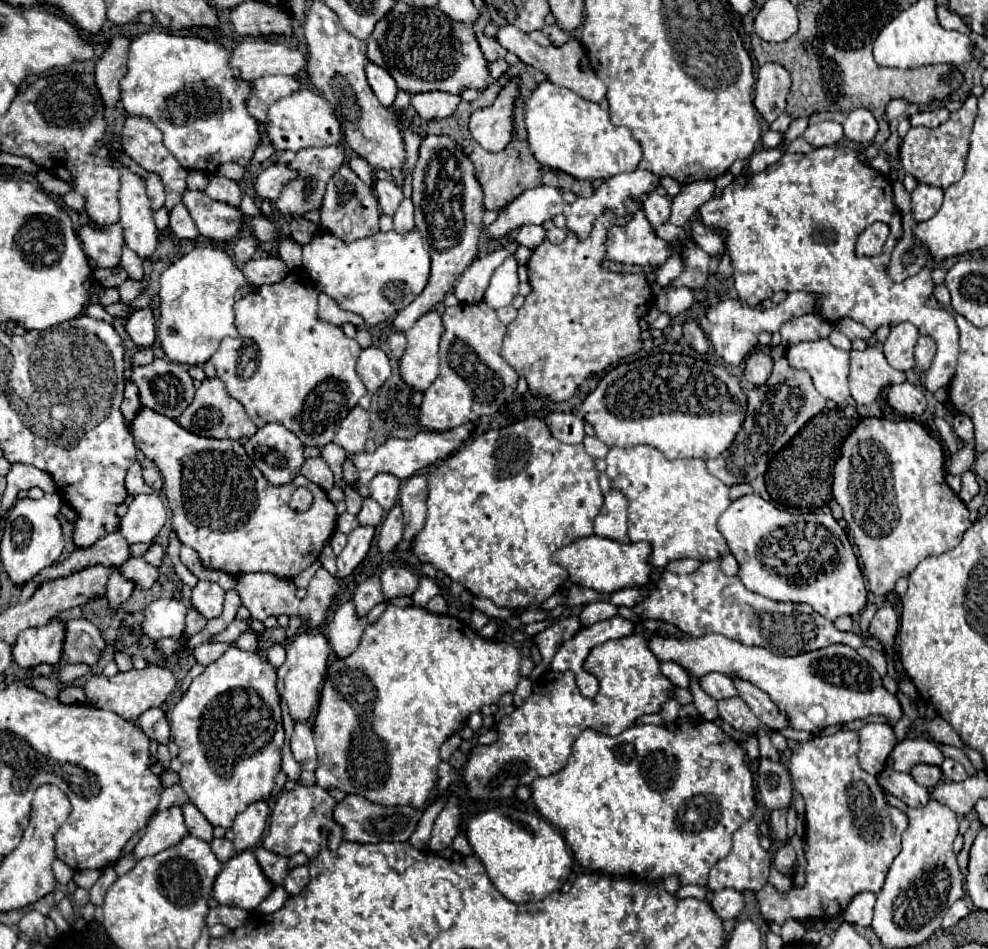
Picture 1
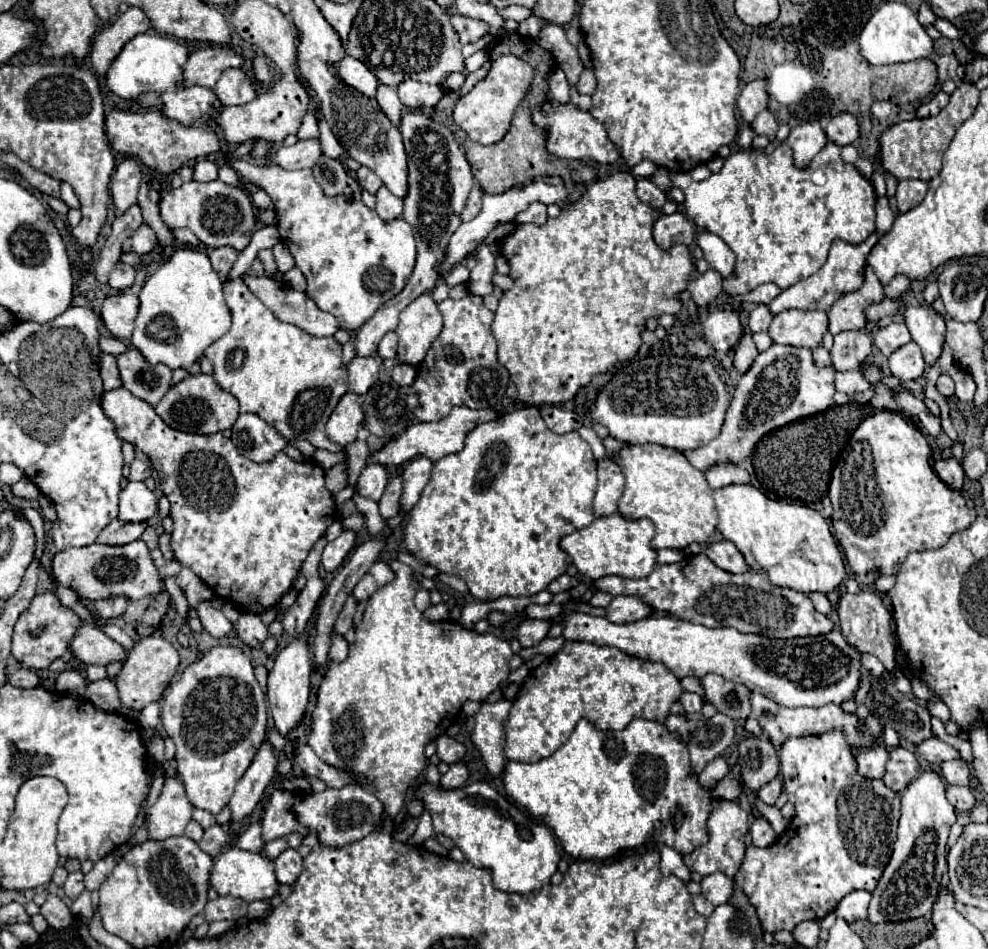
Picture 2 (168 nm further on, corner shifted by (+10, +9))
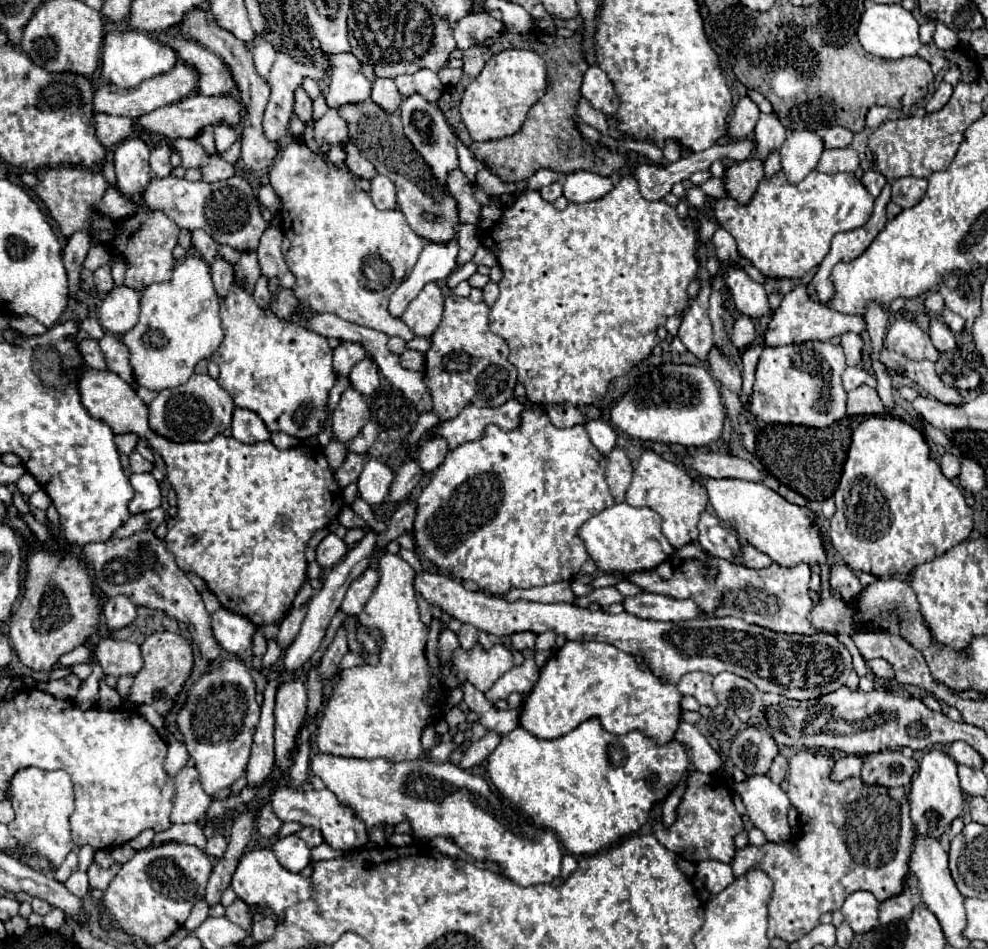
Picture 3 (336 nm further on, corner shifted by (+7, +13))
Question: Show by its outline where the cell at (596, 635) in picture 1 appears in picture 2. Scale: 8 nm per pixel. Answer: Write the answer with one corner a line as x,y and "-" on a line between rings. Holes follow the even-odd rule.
614,597
614,601
606,607
606,619
612,623
630,623
652,615
652,607
646,605
638,597

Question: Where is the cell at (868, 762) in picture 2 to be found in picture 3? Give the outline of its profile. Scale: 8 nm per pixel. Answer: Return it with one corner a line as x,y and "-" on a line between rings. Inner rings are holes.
845,755
837,759
833,767
833,781
841,781
845,777
859,777
863,769
863,757
861,755

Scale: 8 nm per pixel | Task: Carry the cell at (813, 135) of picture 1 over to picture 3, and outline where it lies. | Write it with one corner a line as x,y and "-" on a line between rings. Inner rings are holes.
791,131
781,145
781,167
789,181
803,181
819,163
823,139
815,131

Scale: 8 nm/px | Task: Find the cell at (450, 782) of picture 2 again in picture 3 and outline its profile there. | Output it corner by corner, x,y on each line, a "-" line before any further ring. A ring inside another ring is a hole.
487,733
479,741
471,741
467,745
467,749
463,751
459,767
461,769
469,769
469,767
479,765
483,759
489,757
489,753
493,753
493,749
499,745
499,741
501,741
501,737
497,733

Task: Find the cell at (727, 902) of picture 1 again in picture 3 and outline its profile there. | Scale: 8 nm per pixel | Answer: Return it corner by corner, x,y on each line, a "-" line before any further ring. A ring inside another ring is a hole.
701,861
697,863
697,877
703,881
705,889
715,897
723,889
727,889
735,877
731,871
731,865
721,861

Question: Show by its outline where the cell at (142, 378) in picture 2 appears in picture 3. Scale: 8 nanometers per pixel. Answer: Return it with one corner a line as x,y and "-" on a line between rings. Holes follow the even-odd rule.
105,333
105,337
99,341
99,345
101,345
103,353
105,353
109,371
117,373
131,387
137,387
137,381
135,381
135,375
133,375
133,369
131,369
131,363
129,363
131,353
123,345
123,341
117,335
113,335
113,333

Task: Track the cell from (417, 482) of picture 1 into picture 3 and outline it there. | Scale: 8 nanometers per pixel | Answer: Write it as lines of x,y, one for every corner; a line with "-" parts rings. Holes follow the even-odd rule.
429,439
429,441
417,451
417,463
419,463
421,471
423,471
423,473
433,473
433,471
441,465
441,461
443,461
443,457
445,457
447,451
449,451
449,449
447,449
445,441
433,441
433,439

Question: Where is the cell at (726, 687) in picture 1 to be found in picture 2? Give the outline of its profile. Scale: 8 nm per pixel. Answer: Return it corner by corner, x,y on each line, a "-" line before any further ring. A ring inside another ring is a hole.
704,675
704,699
712,703
718,713
728,715
734,721
744,721
750,715
750,691
746,685
732,683
720,675

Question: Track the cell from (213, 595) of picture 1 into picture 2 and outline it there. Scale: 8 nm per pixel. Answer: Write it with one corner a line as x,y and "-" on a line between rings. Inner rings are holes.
202,601
198,605
198,617
202,621
202,627
214,637
214,639
224,639
230,635
230,631
234,629
234,623
230,623
222,611
214,609
210,605
210,601

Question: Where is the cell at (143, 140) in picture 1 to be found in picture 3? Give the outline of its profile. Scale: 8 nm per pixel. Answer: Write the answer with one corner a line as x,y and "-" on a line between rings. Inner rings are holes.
99,113
99,115
95,115
95,123
97,123
97,139
101,141
103,147
119,145
137,133
135,121
129,117

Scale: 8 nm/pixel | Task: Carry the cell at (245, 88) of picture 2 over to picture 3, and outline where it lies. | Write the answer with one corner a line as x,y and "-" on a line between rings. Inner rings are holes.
161,35
159,39
167,45
171,45
185,63
193,65
201,73
199,93
203,93
203,95
229,95
237,89
229,67
215,53
207,51
205,47
201,47
199,43
195,43
191,39
173,37
173,35

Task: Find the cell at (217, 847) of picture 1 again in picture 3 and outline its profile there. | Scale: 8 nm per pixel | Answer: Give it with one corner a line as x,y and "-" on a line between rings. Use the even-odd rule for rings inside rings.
217,833
217,835
213,835
211,839
207,839
207,847
205,847
205,853
207,853
207,855
221,859
223,853
225,853
225,849
227,849
227,839
225,839
223,835

